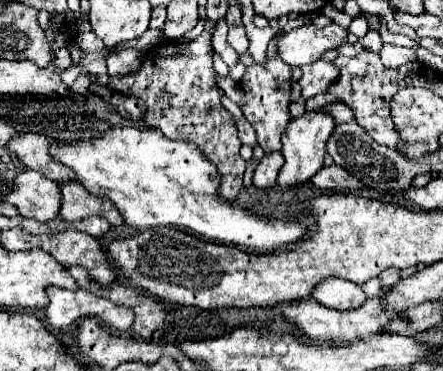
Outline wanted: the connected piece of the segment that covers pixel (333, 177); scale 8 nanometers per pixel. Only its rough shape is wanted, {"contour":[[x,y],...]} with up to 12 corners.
{"contour":[[323,166],[311,184],[323,192],[361,192],[345,168]]}

